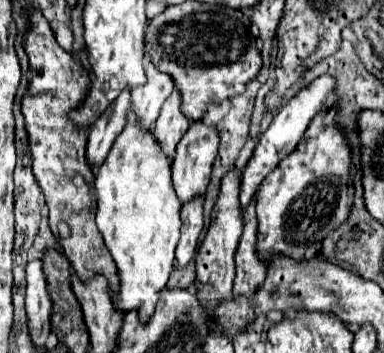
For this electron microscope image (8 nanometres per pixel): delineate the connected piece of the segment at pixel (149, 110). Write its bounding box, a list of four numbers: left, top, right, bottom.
[132,55,174,127]

